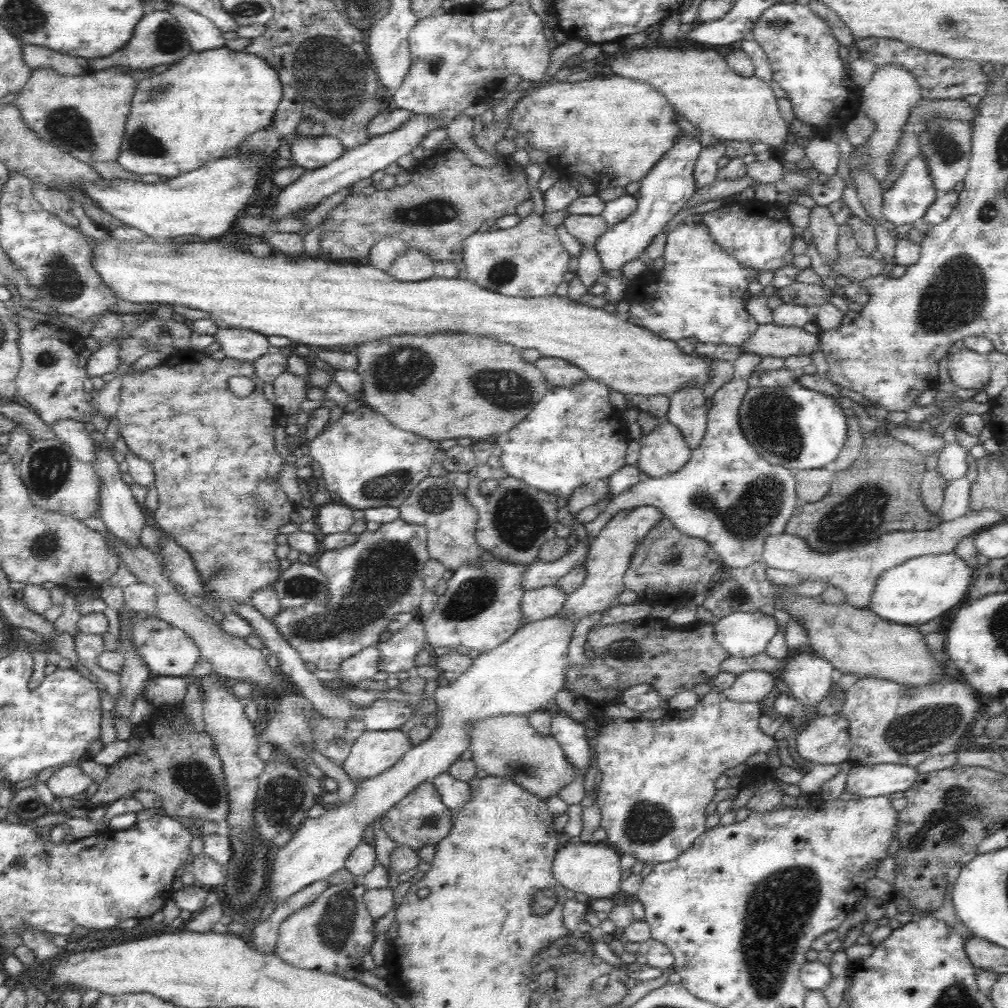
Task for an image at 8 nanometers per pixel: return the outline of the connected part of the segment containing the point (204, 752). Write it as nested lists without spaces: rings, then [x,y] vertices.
[[[158,715],[133,726],[141,735],[141,744],[134,745],[134,737],[128,740],[128,754],[110,766],[108,781],[99,786],[90,802],[96,807],[100,804],[110,806],[123,797],[131,797],[137,790],[143,790],[158,796],[163,805],[161,812],[167,816],[189,817],[197,824],[205,821],[220,824],[226,820],[230,814],[230,798],[215,744],[206,732],[197,732],[191,721],[187,726],[181,733],[168,735],[162,729]]]

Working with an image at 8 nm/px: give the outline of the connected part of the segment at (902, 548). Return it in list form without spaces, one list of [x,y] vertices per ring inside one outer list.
[[[982,508],[968,511],[952,522],[941,522],[930,530],[894,531],[874,538],[864,546],[838,552],[822,552],[814,550],[803,538],[784,533],[772,535],[766,539],[763,550],[763,563],[766,567],[792,572],[800,578],[800,583],[824,583],[824,590],[836,588],[844,595],[844,602],[857,609],[869,606],[874,594],[876,583],[883,572],[902,566],[914,558],[924,555],[954,553],[956,544],[964,536],[974,535],[980,530],[1004,522],[1007,516],[997,508]]]

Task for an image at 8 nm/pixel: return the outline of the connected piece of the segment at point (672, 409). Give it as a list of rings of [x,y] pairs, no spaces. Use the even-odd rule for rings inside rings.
[[[698,387],[682,389],[669,396],[668,421],[680,429],[690,452],[701,445],[708,412],[706,397]]]

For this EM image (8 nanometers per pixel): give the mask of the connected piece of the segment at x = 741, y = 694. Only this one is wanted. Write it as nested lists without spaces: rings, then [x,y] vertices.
[[[749,670],[736,677],[734,684],[722,690],[732,702],[766,703],[772,700],[776,692],[774,677],[763,670]]]

